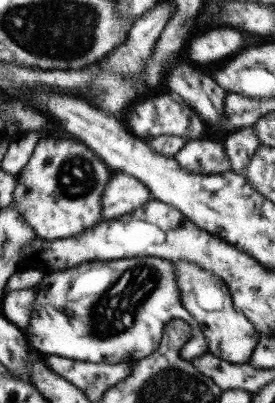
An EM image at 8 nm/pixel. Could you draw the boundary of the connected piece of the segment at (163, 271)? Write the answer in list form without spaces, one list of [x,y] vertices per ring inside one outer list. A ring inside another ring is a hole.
[[[154,256],[133,257],[131,259],[87,262],[66,271],[46,274],[38,285],[34,310],[30,323],[22,329],[28,344],[36,351],[58,355],[76,361],[90,363],[117,364],[135,362],[142,359],[160,345],[164,327],[172,319],[186,321],[192,329],[192,336],[180,349],[180,357],[191,362],[208,352],[208,342],[200,324],[181,305],[180,291],[175,281],[172,263]]]

